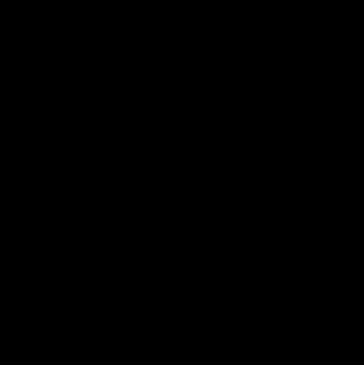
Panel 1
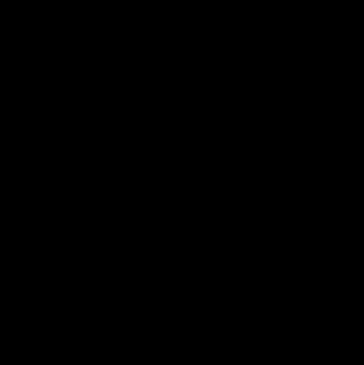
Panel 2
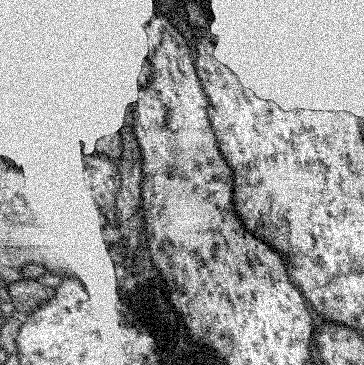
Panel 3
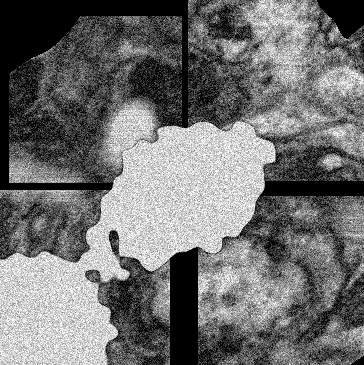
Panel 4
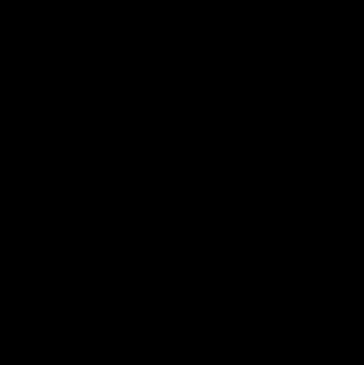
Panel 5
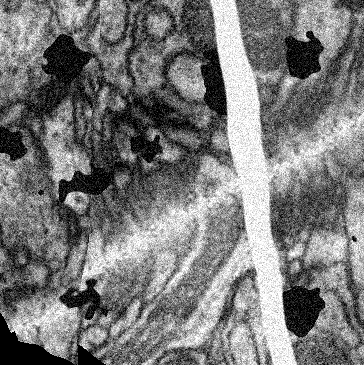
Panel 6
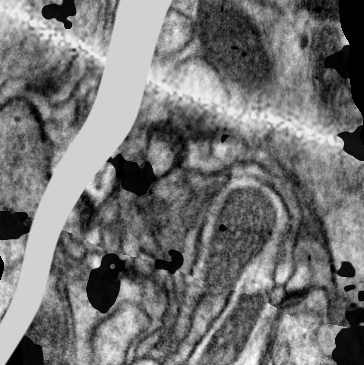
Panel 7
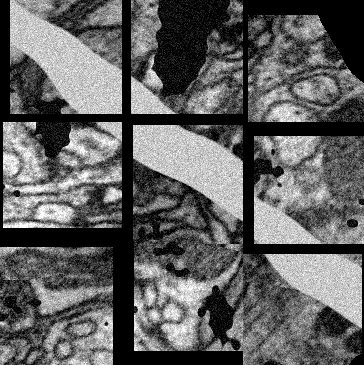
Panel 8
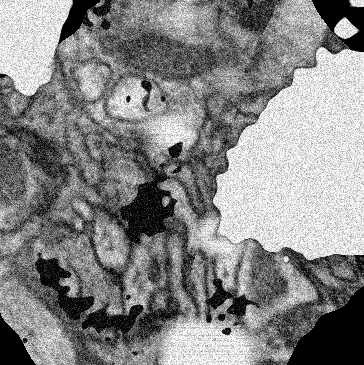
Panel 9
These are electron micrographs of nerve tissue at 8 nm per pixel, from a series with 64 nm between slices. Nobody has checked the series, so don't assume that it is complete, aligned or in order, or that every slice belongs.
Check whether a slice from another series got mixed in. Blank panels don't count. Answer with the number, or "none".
3

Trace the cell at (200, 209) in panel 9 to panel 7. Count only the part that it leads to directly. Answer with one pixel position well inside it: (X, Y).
(203, 185)

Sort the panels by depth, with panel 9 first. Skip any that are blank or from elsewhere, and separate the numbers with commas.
9, 8, 7, 6, 4

